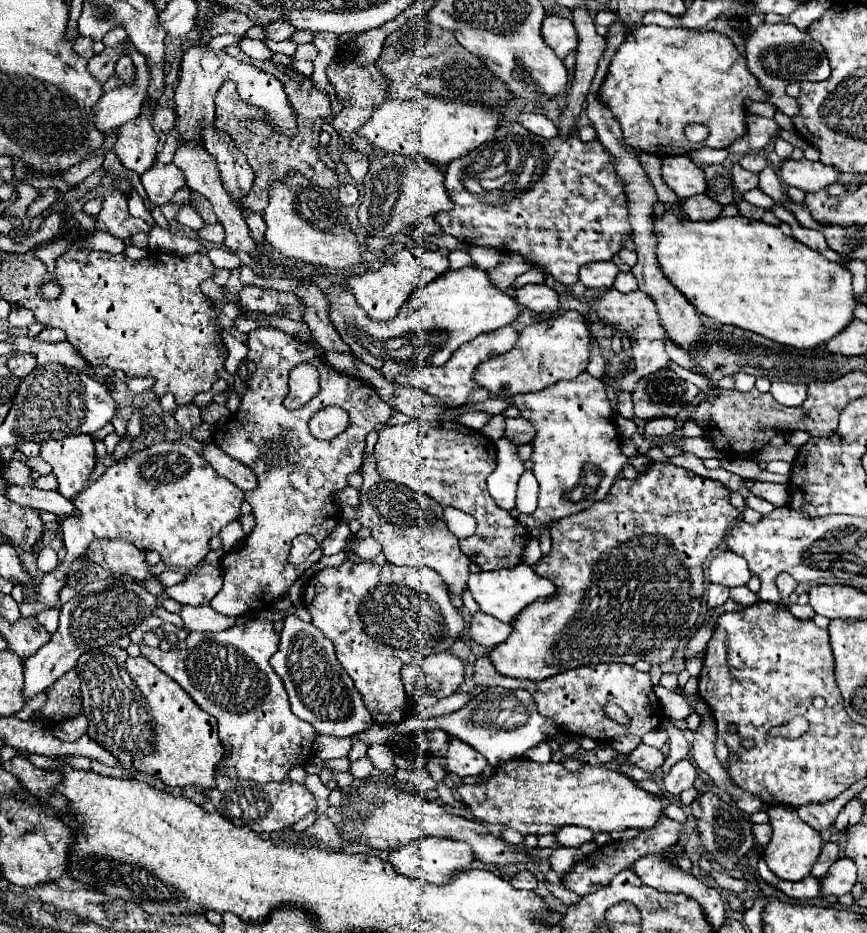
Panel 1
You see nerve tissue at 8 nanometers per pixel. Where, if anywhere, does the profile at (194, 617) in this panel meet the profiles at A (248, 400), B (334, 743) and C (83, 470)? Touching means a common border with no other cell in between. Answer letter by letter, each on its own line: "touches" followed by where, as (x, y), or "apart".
A: touches (220, 612)
B: apart
C: apart

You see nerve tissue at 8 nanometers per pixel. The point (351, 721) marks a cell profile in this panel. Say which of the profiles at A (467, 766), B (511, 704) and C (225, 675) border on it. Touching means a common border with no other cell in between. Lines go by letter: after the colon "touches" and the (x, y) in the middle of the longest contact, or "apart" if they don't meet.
A: apart
B: touches (365, 729)
C: touches (286, 690)

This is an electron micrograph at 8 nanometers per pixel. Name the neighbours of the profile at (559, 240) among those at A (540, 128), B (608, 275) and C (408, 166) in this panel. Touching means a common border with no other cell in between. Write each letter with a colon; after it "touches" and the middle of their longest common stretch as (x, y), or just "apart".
A: touches (534, 132)
B: touches (591, 262)
C: touches (448, 195)

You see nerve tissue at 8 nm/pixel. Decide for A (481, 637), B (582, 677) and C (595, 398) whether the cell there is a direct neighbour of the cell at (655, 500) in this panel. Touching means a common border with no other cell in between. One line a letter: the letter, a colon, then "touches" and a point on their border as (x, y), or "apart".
A: touches (503, 641)
B: touches (553, 675)
C: touches (588, 506)

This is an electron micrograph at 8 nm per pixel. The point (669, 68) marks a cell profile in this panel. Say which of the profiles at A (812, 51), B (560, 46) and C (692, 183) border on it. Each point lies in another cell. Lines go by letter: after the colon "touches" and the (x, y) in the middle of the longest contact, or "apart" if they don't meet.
A: touches (755, 76)
B: apart
C: touches (675, 155)

